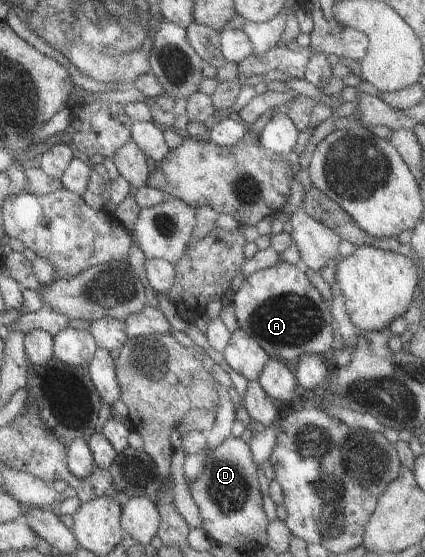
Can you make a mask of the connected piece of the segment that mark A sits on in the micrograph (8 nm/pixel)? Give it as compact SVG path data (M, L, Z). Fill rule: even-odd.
M279 260L275 266L253 272L235 292L231 306L239 329L247 332L268 356L289 361L305 352L323 355L332 348L331 304L319 294L300 264Z

